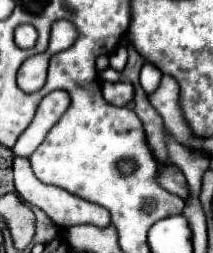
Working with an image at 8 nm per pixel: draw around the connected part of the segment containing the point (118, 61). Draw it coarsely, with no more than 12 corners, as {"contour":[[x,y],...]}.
{"contour":[[120,46],[109,58],[110,67],[122,72],[128,60],[126,46]]}

